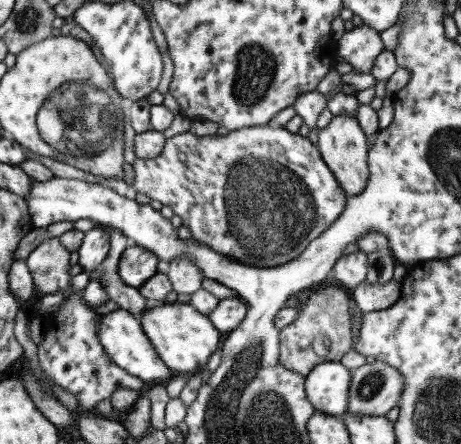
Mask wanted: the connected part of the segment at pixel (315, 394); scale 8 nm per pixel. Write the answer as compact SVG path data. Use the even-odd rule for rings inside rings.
M322 362L304 376L306 393L315 411L337 415L347 411L351 371L339 362Z

